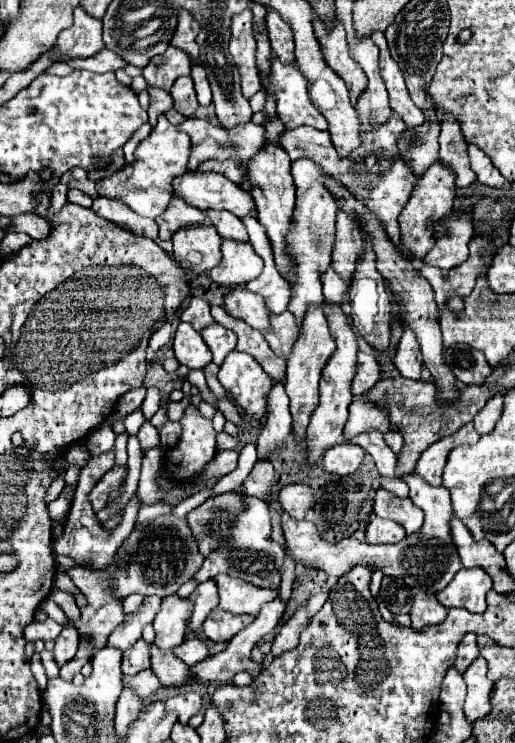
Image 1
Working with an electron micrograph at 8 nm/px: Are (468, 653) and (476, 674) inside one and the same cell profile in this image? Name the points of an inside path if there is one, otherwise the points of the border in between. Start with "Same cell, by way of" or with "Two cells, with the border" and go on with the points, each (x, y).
Two cells, with the border (463, 675), (468, 666), (479, 655)

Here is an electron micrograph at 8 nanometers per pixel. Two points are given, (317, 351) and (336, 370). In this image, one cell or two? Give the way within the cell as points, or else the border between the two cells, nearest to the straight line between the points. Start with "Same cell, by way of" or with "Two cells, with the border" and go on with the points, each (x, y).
Two cells, with the border (317, 405), (319, 403), (319, 383), (322, 370), (336, 351), (335, 339), (332, 338), (325, 313)

